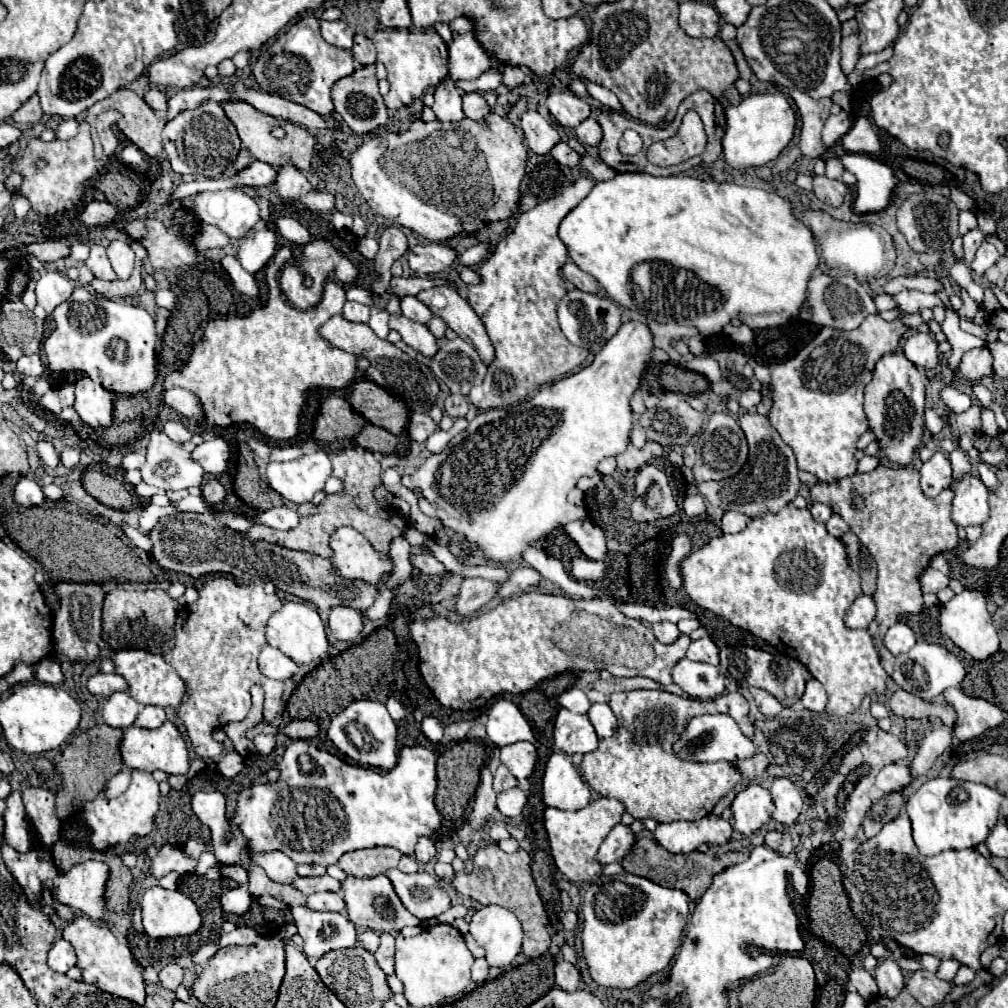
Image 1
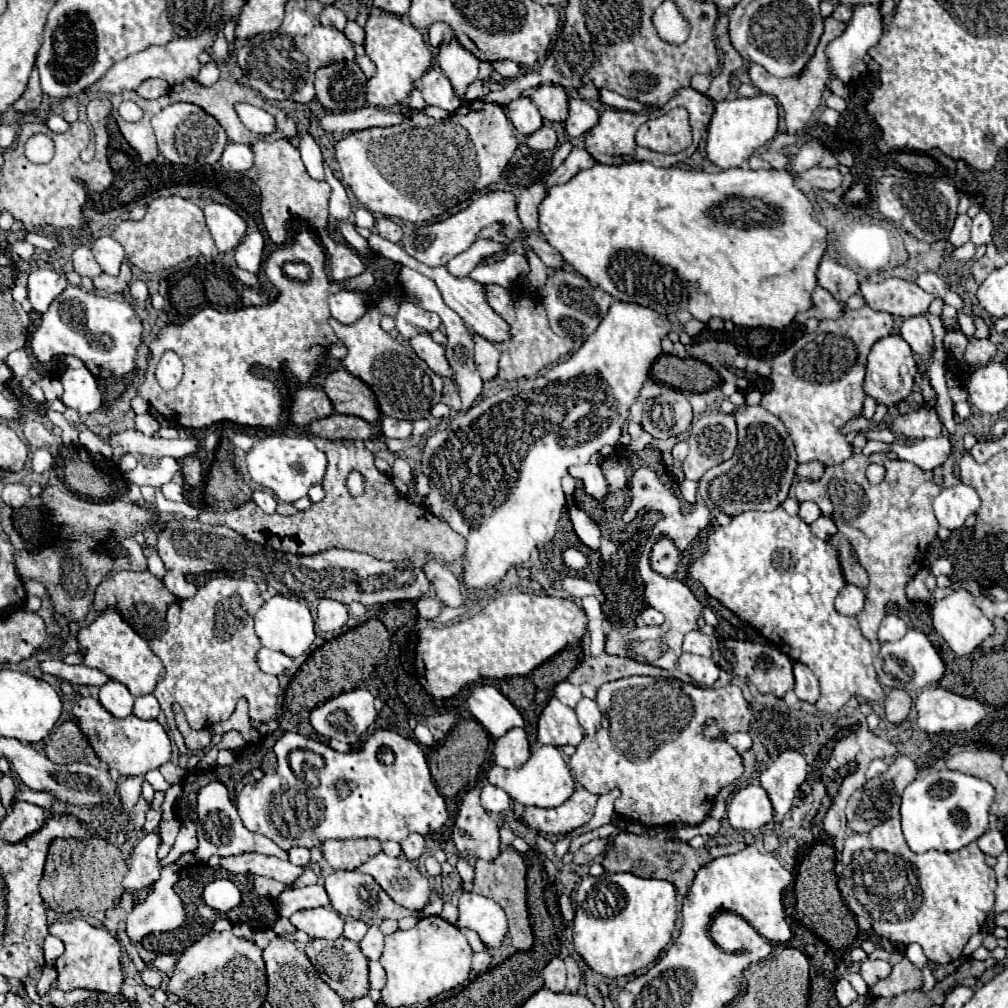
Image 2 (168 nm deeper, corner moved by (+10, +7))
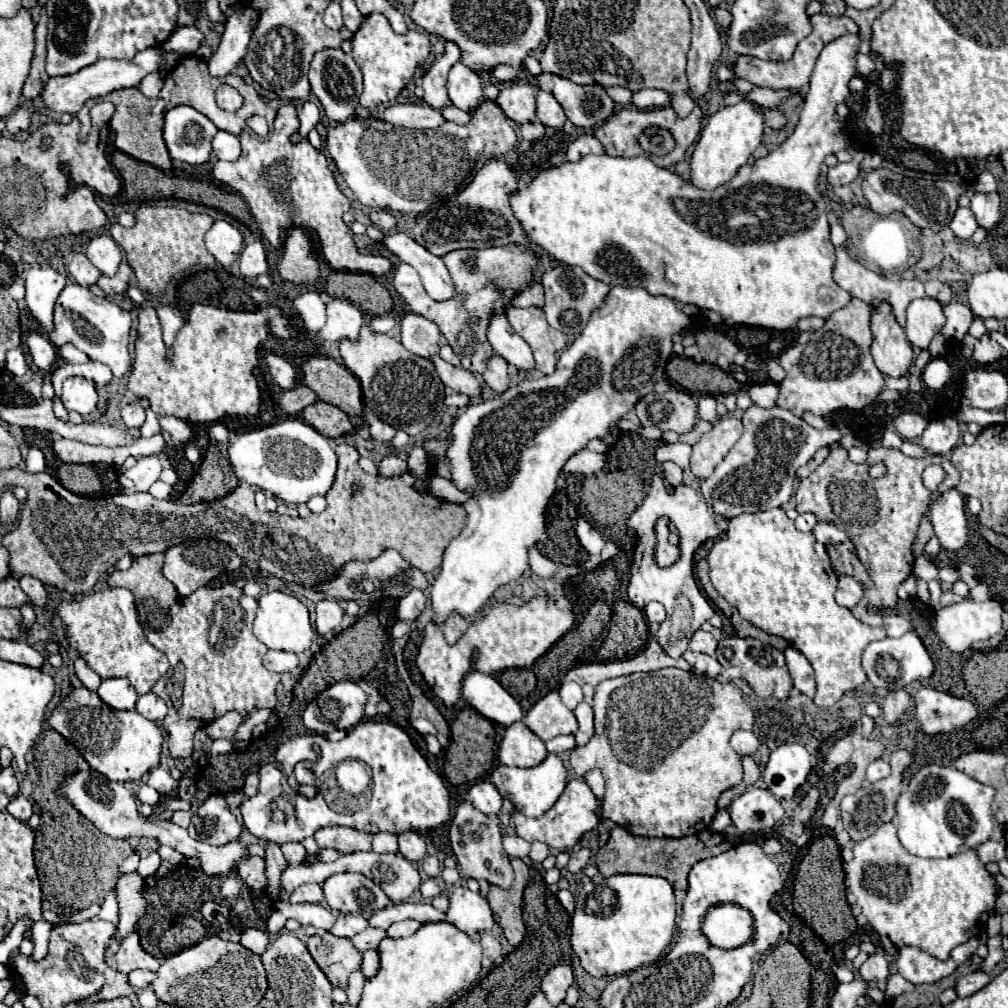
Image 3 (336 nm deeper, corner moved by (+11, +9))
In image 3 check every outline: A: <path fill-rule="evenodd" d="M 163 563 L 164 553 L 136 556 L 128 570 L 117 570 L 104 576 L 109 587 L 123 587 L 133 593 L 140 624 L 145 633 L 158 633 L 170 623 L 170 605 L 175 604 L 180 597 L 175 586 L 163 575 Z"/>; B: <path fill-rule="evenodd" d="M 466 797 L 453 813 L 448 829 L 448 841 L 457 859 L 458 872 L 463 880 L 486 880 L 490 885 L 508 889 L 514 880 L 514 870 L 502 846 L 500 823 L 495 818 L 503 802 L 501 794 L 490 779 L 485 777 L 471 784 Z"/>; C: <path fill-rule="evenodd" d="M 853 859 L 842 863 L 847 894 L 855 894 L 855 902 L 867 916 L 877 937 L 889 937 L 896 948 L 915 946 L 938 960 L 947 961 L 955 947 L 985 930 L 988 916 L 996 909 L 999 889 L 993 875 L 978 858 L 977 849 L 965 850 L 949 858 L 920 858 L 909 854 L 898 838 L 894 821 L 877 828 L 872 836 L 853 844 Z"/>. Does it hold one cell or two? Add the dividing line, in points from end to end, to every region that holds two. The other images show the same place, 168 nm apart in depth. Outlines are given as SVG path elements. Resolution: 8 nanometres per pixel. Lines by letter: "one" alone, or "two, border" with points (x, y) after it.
A: one
B: two, border (466, 800), (470, 801), (486, 815), (494, 817)
C: one

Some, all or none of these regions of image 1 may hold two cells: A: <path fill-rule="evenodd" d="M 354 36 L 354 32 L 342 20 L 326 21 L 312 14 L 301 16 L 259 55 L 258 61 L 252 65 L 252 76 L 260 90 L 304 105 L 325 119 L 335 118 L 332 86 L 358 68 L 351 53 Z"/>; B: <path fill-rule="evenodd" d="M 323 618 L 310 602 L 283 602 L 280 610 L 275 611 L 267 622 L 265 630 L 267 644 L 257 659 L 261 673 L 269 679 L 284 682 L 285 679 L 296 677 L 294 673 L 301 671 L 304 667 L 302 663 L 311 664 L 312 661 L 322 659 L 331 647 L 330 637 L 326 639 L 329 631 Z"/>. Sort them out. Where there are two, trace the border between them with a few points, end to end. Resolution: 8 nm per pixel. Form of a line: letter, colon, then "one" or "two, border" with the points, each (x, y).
A: two, border (320, 19), (318, 21), (321, 38), (333, 46), (350, 50)
B: two, border (267, 644), (281, 650), (300, 668)

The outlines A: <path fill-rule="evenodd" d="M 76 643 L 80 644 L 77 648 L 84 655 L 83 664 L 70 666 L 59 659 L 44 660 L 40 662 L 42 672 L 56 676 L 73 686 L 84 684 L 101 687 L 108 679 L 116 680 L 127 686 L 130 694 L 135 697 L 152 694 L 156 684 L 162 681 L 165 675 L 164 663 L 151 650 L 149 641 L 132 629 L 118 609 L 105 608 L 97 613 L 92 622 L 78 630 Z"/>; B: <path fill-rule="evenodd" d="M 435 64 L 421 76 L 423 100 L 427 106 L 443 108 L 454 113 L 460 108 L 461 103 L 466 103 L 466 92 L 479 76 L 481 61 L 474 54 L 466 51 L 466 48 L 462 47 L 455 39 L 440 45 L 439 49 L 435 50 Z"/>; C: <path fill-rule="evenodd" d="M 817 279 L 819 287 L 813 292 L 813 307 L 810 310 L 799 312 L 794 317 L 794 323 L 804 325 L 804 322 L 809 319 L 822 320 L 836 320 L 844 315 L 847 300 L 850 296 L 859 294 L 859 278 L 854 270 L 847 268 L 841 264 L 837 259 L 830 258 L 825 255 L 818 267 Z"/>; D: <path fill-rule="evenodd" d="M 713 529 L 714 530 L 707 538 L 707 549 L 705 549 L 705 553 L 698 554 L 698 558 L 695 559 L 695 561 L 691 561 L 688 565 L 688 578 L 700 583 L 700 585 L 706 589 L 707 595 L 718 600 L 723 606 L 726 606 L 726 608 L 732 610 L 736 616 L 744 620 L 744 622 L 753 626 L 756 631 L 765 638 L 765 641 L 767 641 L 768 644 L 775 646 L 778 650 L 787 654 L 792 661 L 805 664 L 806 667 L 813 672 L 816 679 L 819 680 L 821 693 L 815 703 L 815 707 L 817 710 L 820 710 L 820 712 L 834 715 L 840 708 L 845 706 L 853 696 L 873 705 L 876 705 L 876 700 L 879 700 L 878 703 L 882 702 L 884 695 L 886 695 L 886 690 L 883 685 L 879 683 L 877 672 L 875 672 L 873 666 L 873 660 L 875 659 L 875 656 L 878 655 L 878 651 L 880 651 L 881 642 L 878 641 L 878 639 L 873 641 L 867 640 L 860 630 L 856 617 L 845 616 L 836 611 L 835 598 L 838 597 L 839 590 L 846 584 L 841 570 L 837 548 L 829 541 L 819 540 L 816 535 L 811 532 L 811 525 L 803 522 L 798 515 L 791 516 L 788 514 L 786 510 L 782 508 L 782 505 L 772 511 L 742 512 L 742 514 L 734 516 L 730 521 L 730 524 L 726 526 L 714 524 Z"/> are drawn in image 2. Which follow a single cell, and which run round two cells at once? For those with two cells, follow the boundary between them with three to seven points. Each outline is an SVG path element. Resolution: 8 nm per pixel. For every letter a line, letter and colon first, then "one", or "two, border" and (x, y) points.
A: two, border (83, 664), (99, 669), (108, 678)
B: two, border (435, 65), (449, 79), (453, 92), (461, 102)
C: two, border (819, 287), (825, 287), (845, 306)
D: one

